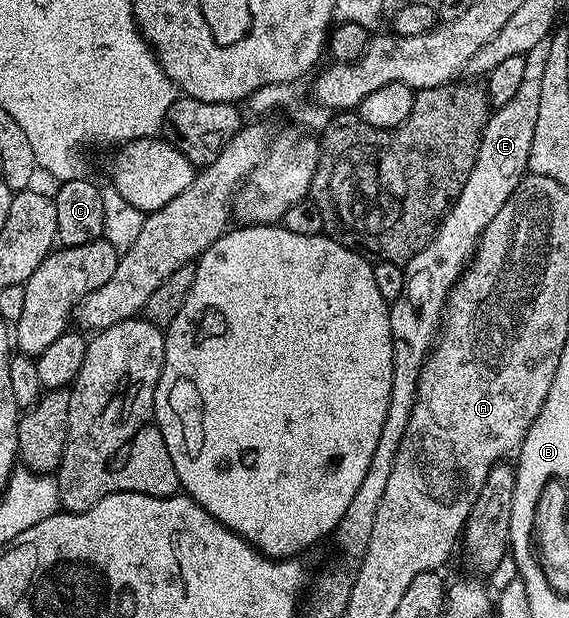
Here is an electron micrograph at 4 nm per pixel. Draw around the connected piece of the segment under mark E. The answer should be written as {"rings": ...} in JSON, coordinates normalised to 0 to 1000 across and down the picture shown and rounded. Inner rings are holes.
{"rings":[[[963,65],[940,70],[940,76],[923,87],[916,136],[893,167],[875,170],[870,180],[861,181],[842,231],[842,251],[835,251],[835,270],[828,270],[828,283],[821,283],[821,296],[814,296],[814,309],[807,309],[803,327],[775,356],[761,390],[708,430],[708,477],[701,477],[701,484],[684,495],[691,592],[680,678],[673,678],[673,699],[666,704],[659,736],[652,736],[645,769],[589,858],[601,898],[619,911],[633,909],[645,892],[645,872],[652,872],[652,859],[659,853],[659,827],[666,827],[666,812],[680,790],[701,717],[708,717],[708,704],[715,697],[715,678],[722,678],[722,665],[733,650],[740,595],[747,592],[747,583],[754,579],[754,570],[772,544],[779,508],[789,492],[789,474],[817,440],[819,429],[831,421],[831,409],[856,361],[877,348],[877,335],[898,322],[905,303],[912,303],[917,286],[924,285],[933,257],[933,225],[940,225],[940,199],[947,194],[954,115],[961,115],[963,87]]]}

